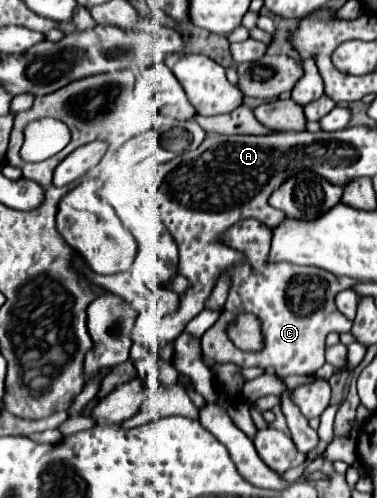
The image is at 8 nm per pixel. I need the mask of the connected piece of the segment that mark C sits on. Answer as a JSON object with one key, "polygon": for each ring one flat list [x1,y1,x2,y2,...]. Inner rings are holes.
{"polygon":[[242,220,234,224,224,238,226,244,238,248,246,254,244,262,228,268,232,276,232,288,222,314,214,326,210,326,202,336,202,352,210,362,234,362,238,366,260,366,264,370,276,372,278,376,308,374,314,376,318,368,324,366,324,340,330,332,350,332,352,320,342,316,334,306,334,296,358,284,358,280,330,276,322,268,298,268,288,262,268,264,266,256,270,250,270,228,258,220],[240,314,254,314,262,324,264,348,260,352,240,352,230,336,228,326]]}

